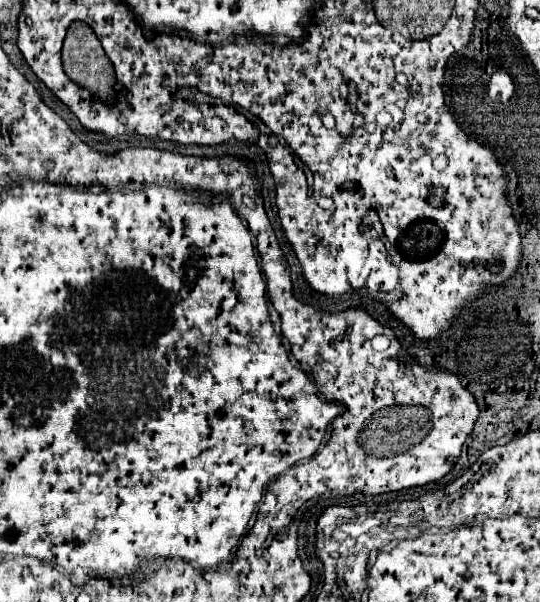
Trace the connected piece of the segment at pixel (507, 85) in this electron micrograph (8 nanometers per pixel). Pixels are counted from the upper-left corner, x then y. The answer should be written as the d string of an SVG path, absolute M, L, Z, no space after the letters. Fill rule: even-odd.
M504 70L494 72L487 84L487 94L492 100L507 102L515 94L515 84Z

